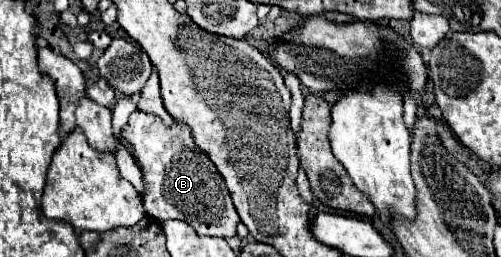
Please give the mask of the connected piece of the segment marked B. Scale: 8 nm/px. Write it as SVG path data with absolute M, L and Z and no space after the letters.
M134 110L130 114L130 120L122 132L124 140L132 146L134 150L134 158L140 164L142 170L142 182L144 182L144 196L142 196L142 204L144 210L156 218L156 220L184 220L190 226L196 228L198 234L202 236L222 236L222 238L230 238L236 234L236 224L240 222L236 208L230 200L228 188L222 180L222 176L218 174L216 166L210 162L210 158L194 144L190 128L186 124L174 124L174 126L166 126L158 116L146 114L142 110Z

